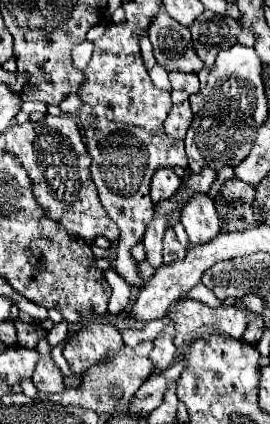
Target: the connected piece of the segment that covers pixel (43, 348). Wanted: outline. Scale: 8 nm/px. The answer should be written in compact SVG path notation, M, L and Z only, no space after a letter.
M41 341L37 345L37 353L41 359L39 359L39 365L33 375L33 385L43 393L61 393L65 389L65 385L63 385L65 375L61 373L57 363L51 359L49 343Z

